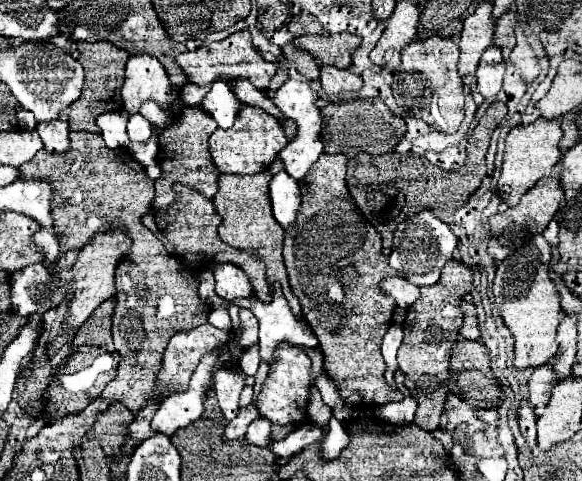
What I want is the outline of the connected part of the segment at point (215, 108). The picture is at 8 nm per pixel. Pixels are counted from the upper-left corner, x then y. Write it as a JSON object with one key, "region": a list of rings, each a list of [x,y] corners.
{"region":[[[215,81],[211,91],[201,101],[201,107],[213,119],[215,119],[215,115],[223,115],[223,121],[235,121],[241,111],[241,101],[235,97],[235,93],[223,81]]]}

